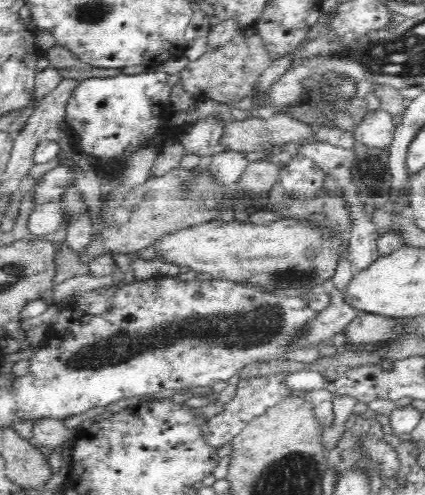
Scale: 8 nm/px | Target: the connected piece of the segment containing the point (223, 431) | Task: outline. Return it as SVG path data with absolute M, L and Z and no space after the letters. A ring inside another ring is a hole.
M259 375L257 377L248 376L247 379L240 379L233 400L225 405L224 411L212 418L213 422L209 424L209 428L206 431L208 440L212 444L219 446L231 442L235 436L238 436L246 428L246 425L249 424L253 417L265 412L265 409L269 408L269 406L277 404L277 400L281 400L288 392L285 385L281 383L281 377L279 375L268 375L266 377Z

